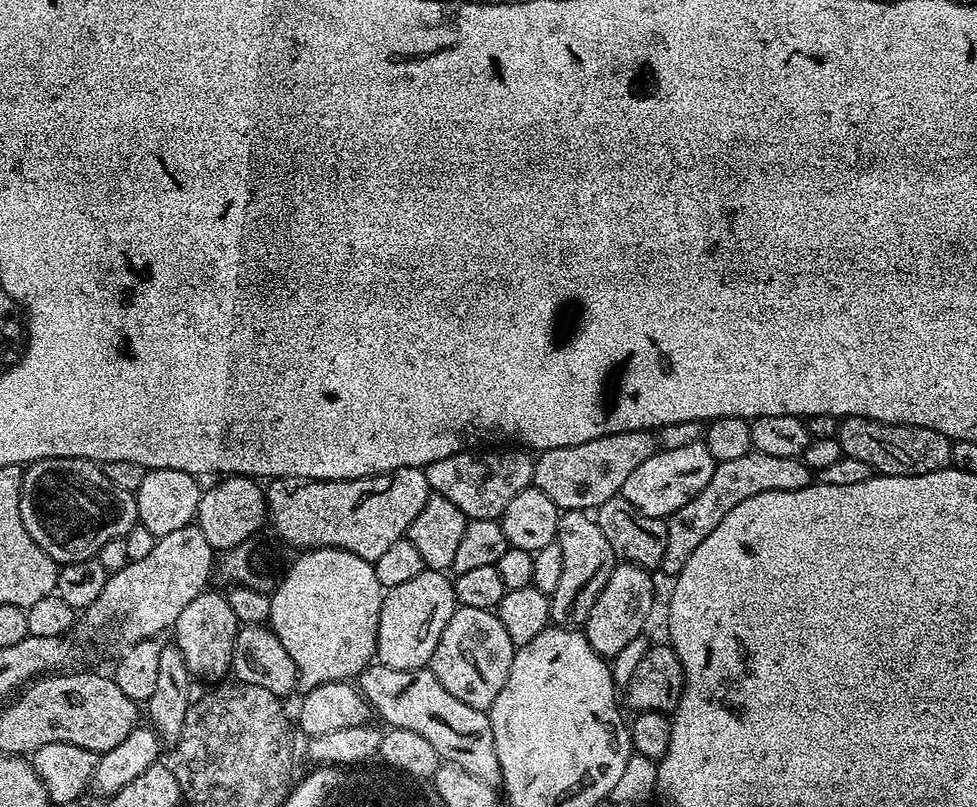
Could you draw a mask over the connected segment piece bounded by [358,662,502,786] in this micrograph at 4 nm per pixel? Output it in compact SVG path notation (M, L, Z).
M373 662L360 673L358 691L367 700L369 709L375 715L377 712L388 728L414 730L414 734L422 734L422 738L434 746L441 761L458 766L487 784L496 786L501 783L498 750L494 746L494 730L487 711L466 706L466 702L454 698L454 694L434 678L431 667L394 670Z

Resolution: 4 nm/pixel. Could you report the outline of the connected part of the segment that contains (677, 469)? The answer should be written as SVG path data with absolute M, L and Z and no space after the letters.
M702 442L677 449L657 450L650 458L646 458L646 462L642 462L642 466L630 473L620 495L630 502L630 506L642 510L642 514L667 518L686 506L686 502L690 502L690 498L694 498L694 494L698 494L706 482L710 482L716 465L710 450Z

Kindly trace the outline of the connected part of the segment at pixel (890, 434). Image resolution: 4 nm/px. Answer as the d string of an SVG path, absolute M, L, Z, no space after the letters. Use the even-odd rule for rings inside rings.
M846 416L839 421L836 439L840 441L840 451L843 455L866 462L866 466L870 466L873 473L881 476L921 476L952 467L952 441L946 434L922 426L887 424L861 416Z

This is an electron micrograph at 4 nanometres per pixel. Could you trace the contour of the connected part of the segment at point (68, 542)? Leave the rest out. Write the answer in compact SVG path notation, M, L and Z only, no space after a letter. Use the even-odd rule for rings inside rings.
M77 456L46 458L24 468L20 513L26 534L60 566L97 559L106 542L121 539L138 522L135 495L113 486L99 463Z

